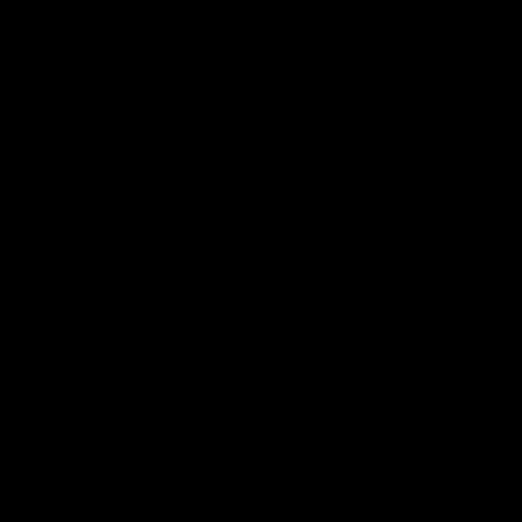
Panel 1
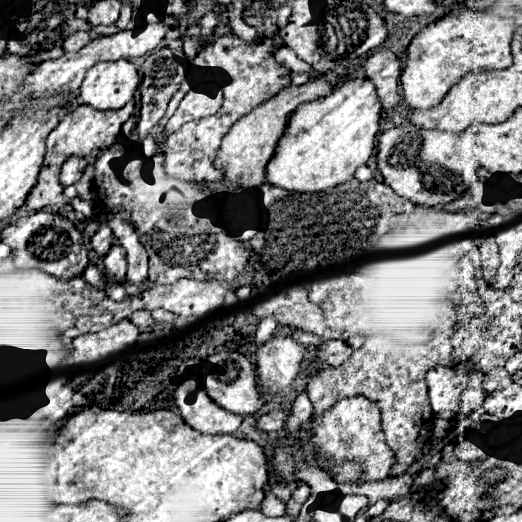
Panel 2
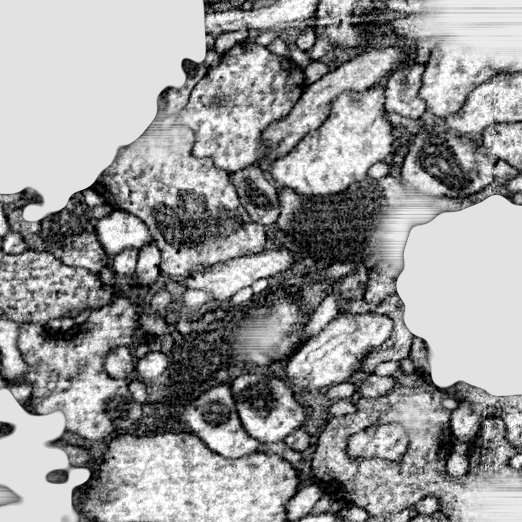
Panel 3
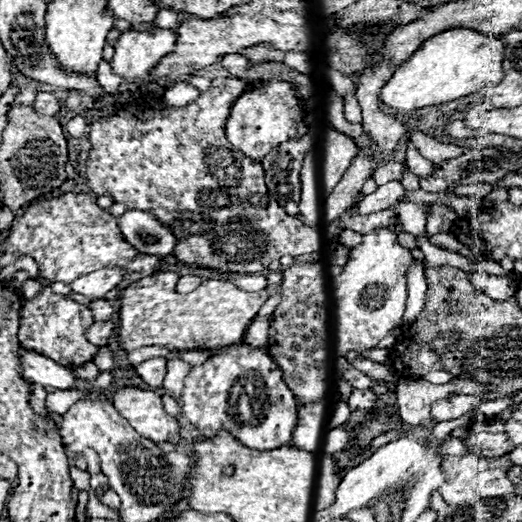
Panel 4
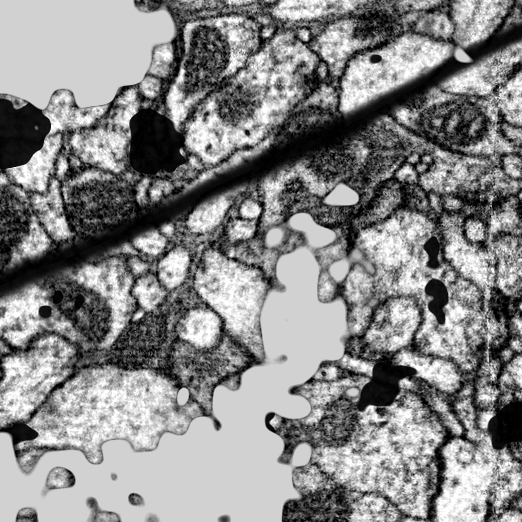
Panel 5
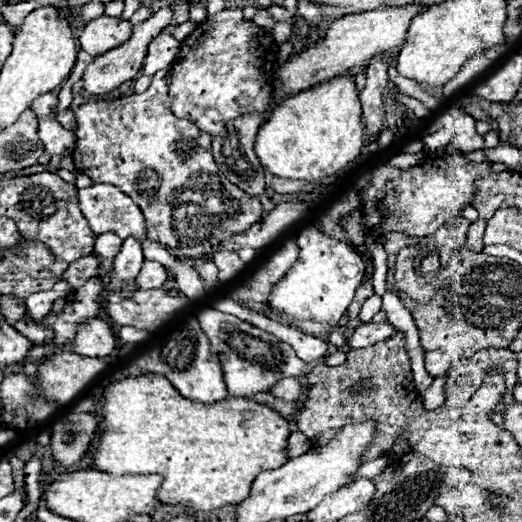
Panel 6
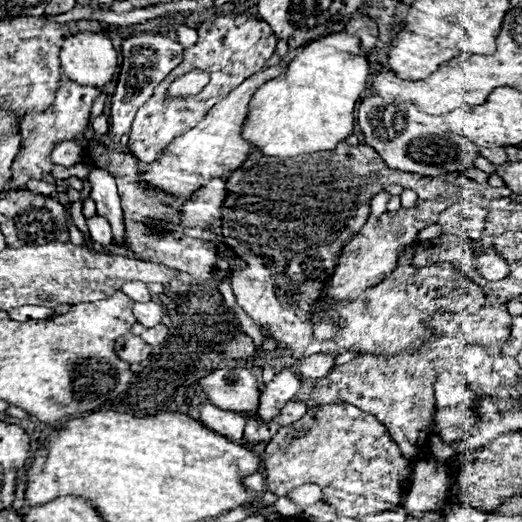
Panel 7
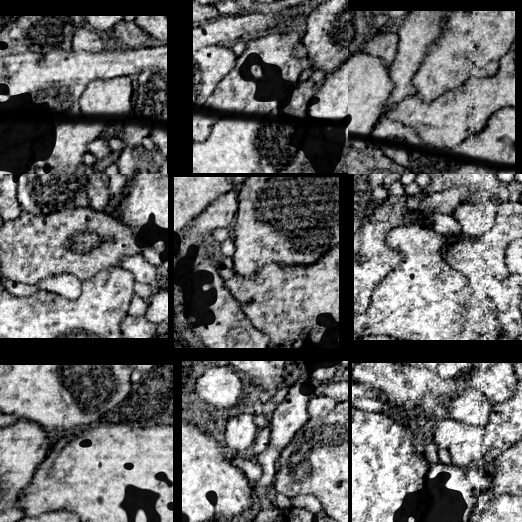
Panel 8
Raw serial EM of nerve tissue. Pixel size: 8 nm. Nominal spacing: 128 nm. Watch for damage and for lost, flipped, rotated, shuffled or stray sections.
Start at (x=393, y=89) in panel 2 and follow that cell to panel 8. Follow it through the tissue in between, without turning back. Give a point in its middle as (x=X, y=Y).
(x=385, y=45)

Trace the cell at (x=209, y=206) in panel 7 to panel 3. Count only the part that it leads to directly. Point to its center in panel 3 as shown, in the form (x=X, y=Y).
(x=260, y=199)

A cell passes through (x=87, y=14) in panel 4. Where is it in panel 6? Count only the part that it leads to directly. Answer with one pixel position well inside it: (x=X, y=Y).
(x=43, y=57)

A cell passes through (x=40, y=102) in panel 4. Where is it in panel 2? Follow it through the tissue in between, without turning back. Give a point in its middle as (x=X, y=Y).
(x=74, y=171)

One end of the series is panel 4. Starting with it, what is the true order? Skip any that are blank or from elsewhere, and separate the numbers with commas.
4, 6, 3, 2, 7, 8, 5

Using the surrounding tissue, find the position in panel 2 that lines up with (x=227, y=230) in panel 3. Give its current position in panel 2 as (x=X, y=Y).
(x=212, y=239)

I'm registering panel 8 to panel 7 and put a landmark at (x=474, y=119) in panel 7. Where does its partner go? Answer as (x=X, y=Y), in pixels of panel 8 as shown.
(x=481, y=146)

